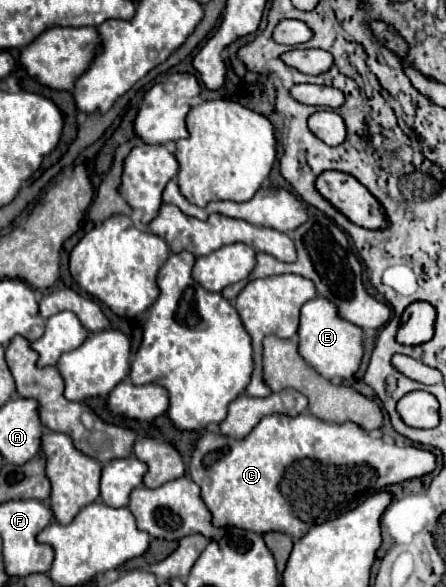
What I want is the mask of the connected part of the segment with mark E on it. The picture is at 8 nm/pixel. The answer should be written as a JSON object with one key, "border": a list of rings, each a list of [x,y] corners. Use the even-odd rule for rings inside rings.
{"border":[[[324,297],[310,299],[300,311],[300,327],[298,327],[298,353],[302,359],[324,379],[340,385],[344,380],[350,379],[362,361],[362,331],[360,327],[340,319],[336,315],[336,305]]]}

